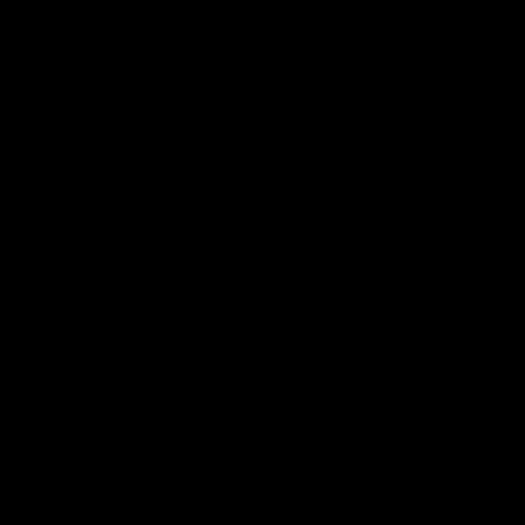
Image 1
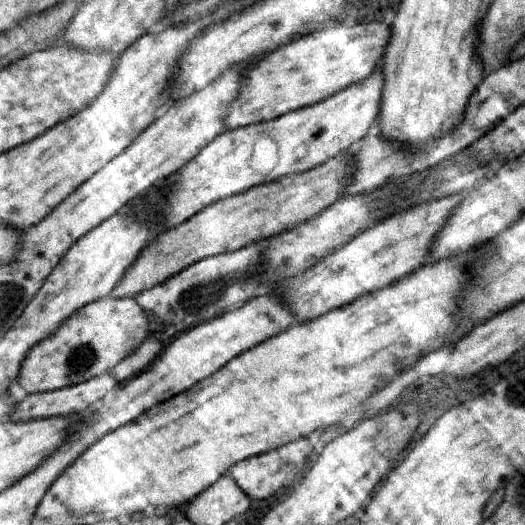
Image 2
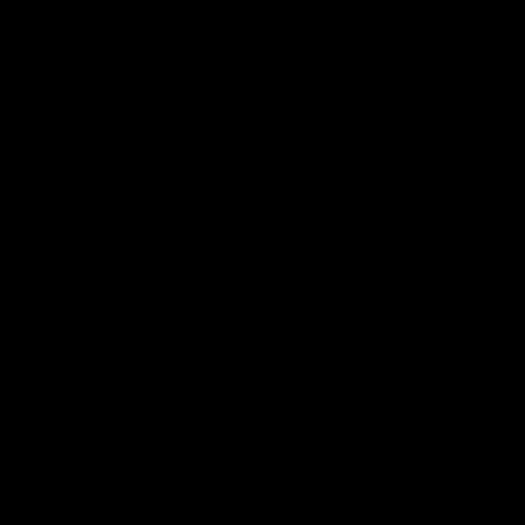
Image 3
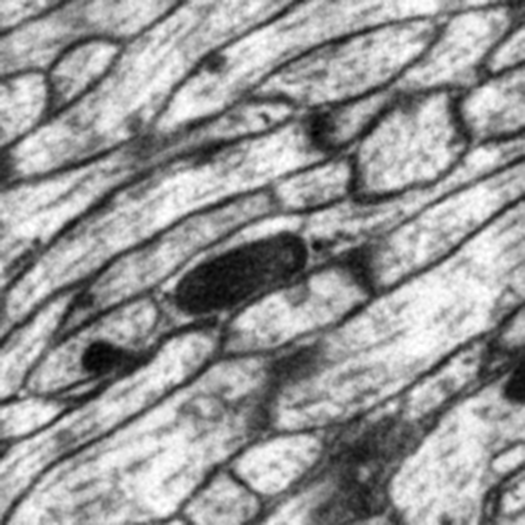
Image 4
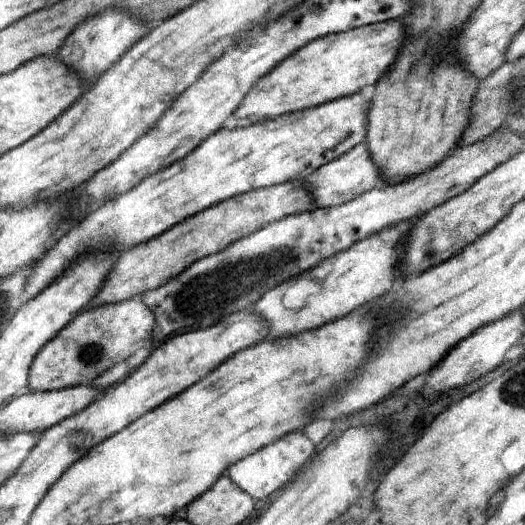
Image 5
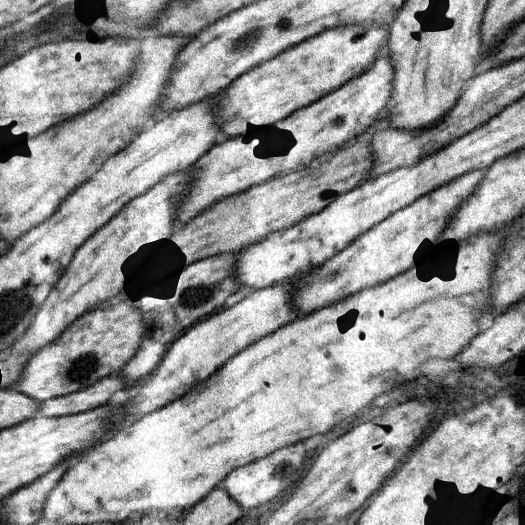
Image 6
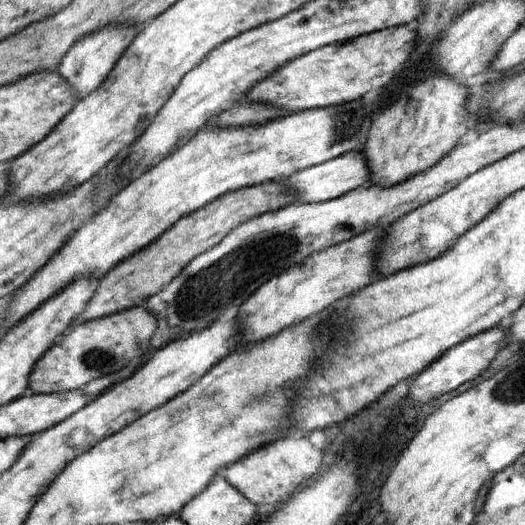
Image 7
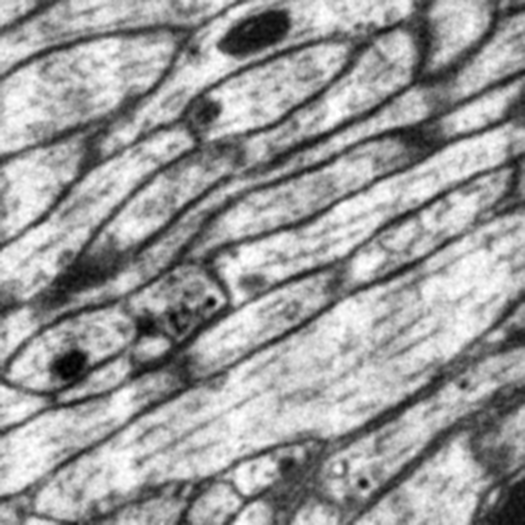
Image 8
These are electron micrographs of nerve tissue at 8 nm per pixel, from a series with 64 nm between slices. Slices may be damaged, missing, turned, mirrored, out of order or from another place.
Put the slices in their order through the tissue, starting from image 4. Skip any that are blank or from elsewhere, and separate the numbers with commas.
4, 7, 5, 2, 6, 8

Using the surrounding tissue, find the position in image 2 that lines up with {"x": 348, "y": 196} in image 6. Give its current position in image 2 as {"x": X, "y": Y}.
{"x": 344, "y": 201}

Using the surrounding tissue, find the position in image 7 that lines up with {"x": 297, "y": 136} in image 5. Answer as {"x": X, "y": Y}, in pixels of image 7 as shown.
{"x": 301, "y": 132}

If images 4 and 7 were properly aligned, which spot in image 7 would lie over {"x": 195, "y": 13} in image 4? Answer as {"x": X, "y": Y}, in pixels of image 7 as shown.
{"x": 205, "y": 0}

